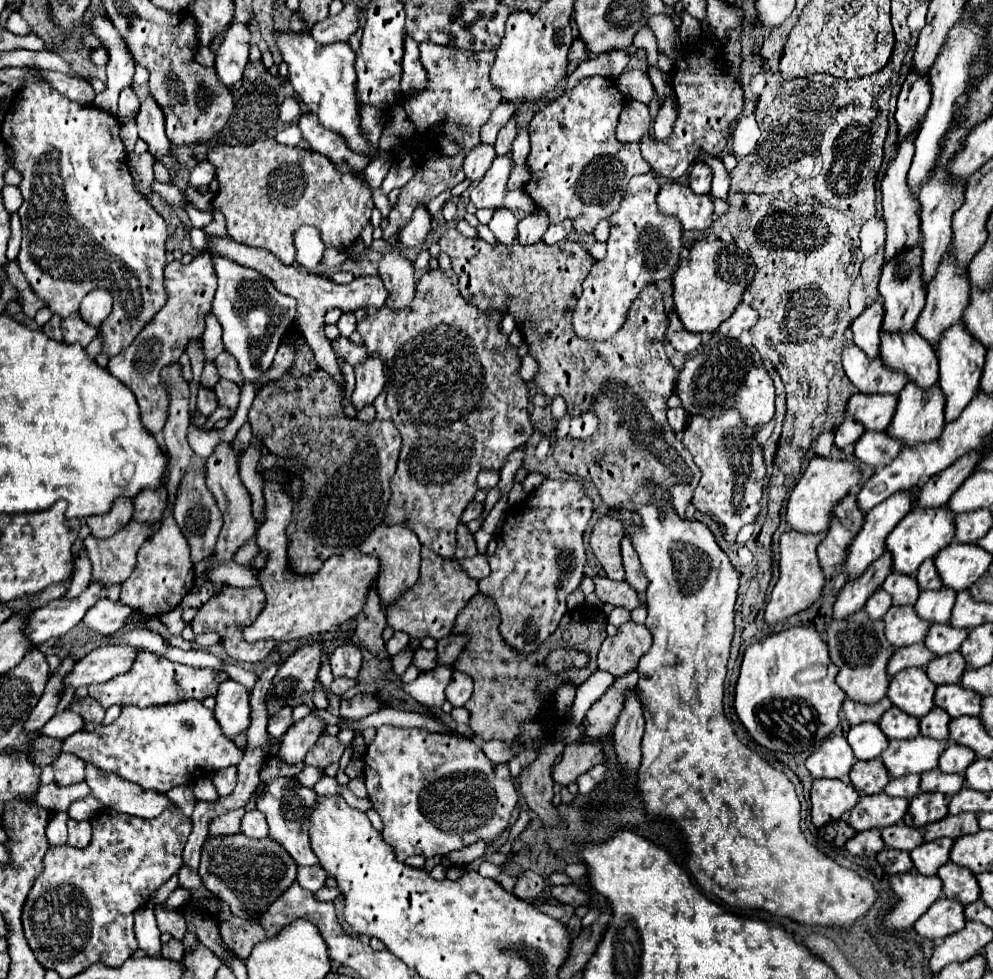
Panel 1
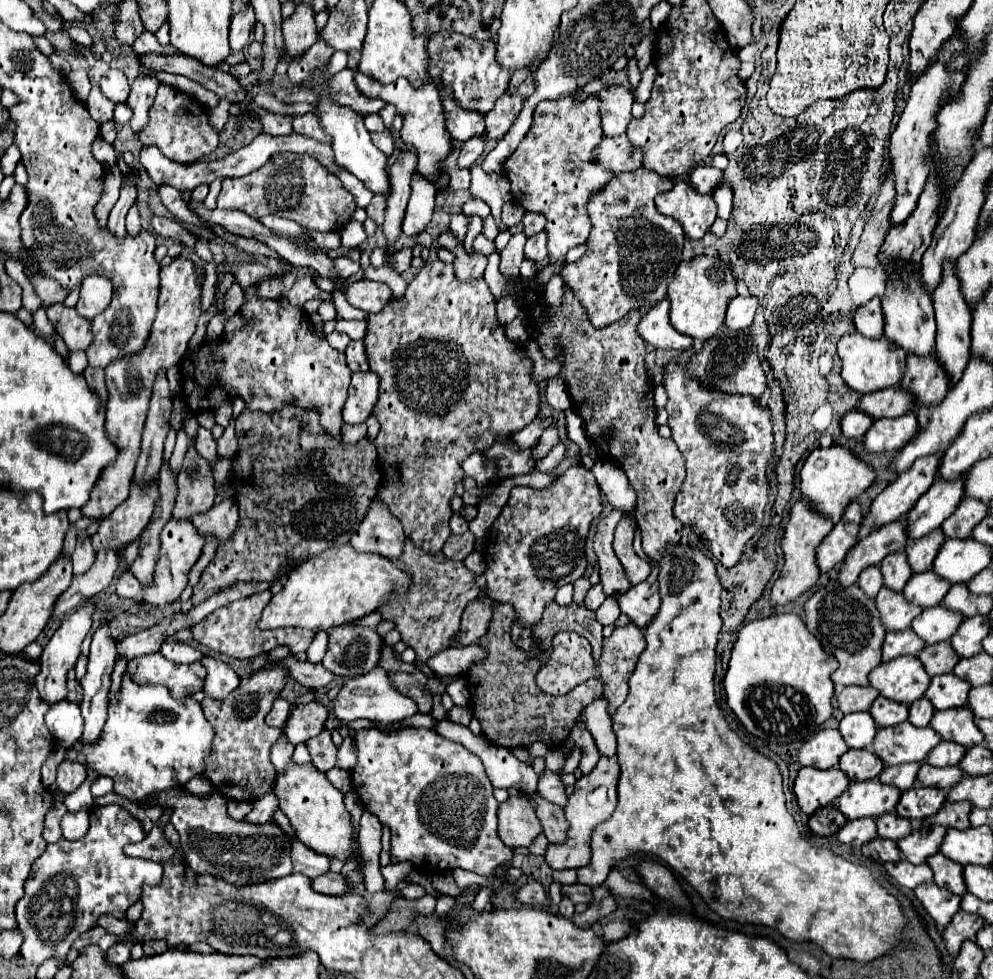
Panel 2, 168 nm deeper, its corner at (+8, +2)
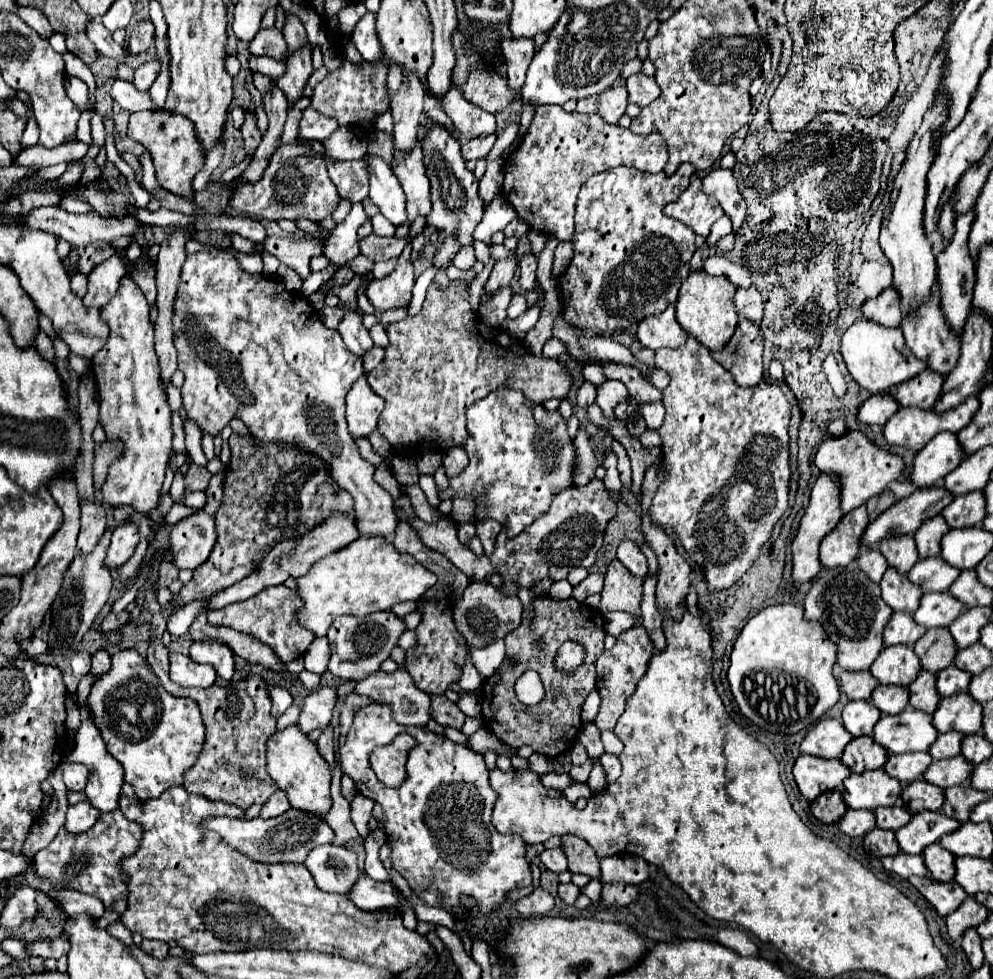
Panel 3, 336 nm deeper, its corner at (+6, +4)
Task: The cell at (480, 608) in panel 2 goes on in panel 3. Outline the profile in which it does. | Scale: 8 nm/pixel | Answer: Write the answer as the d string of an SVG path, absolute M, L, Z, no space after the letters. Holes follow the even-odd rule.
M472 582L460 600L456 600L456 628L466 638L468 646L472 648L484 648L490 640L504 638L508 632L518 628L522 622L522 604L516 596L502 596L492 584L488 582Z

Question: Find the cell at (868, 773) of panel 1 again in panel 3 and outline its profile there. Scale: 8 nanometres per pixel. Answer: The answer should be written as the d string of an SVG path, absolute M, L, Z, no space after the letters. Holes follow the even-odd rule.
M868 736L854 738L842 754L842 762L854 774L862 774L866 770L882 768L886 764L886 760L888 760L886 748L882 748L876 740L872 740L872 736L870 738Z

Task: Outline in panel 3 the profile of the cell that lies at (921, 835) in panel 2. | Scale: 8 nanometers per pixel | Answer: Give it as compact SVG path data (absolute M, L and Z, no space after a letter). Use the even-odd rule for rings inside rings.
M918 812L912 820L896 832L896 840L902 852L922 854L928 844L934 844L944 834L958 830L958 820L950 820L946 814L938 812Z

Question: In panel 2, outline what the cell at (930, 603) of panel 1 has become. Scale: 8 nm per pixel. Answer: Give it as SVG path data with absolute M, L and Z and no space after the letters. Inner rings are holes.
M928 570L924 574L912 574L908 584L904 586L904 598L916 606L932 608L942 604L942 598L946 596L948 588L950 582L944 582L944 578Z

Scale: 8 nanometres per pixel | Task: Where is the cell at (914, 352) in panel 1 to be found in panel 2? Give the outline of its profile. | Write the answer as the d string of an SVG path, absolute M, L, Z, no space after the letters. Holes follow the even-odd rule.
M904 272L900 278L892 276L886 284L886 294L882 298L882 312L884 312L884 338L892 344L900 346L908 354L916 356L930 356L934 352L934 334L936 334L936 322L932 312L932 300L924 292L924 284L920 280L920 274L908 274Z

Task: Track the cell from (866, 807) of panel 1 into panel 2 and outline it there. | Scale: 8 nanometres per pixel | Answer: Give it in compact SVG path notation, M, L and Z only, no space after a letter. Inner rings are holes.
M880 780L852 782L848 790L840 796L838 808L848 818L880 818L880 814L890 814L900 800L900 790L886 786Z

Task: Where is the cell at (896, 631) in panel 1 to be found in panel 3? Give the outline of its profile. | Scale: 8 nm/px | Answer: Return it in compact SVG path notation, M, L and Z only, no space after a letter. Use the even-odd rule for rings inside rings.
M888 568L884 572L880 588L882 588L882 600L892 610L904 610L912 614L922 598L922 590L916 584L910 584L910 580L902 576L902 572L894 572L894 568Z

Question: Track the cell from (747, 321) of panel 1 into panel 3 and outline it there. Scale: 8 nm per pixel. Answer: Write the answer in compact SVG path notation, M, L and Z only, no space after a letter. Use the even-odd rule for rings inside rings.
M750 286L750 288L738 288L738 290L736 290L734 304L736 304L736 308L738 308L740 318L748 318L748 320L752 320L754 324L760 324L764 304L762 304L760 292L758 292L754 286Z

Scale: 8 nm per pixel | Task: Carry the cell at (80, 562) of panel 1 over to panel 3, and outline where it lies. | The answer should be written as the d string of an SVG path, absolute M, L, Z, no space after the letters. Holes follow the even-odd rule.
M82 500L82 528L78 534L78 552L90 554L106 530L106 512L98 500Z

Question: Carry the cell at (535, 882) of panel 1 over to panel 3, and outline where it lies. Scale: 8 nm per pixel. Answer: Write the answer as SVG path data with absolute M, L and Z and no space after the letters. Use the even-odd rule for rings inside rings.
M534 888L534 892L530 896L524 896L516 902L516 910L524 918L542 918L552 908L554 908L554 898L542 888Z

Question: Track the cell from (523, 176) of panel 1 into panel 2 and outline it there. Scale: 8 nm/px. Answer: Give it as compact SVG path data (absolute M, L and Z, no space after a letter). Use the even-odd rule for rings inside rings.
M472 166L472 184L470 184L470 192L472 196L478 196L482 200L488 202L488 206L492 208L492 216L496 218L496 224L500 230L504 230L506 226L500 222L500 212L502 212L502 204L512 200L510 194L510 180L504 172L492 172L492 174L484 174L480 172L480 166Z

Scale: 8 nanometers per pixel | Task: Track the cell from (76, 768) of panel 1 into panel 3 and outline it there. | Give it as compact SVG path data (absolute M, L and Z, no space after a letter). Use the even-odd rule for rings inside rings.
M62 762L60 768L64 772L64 784L66 784L68 790L84 790L86 788L86 780L88 780L90 772L84 764Z

